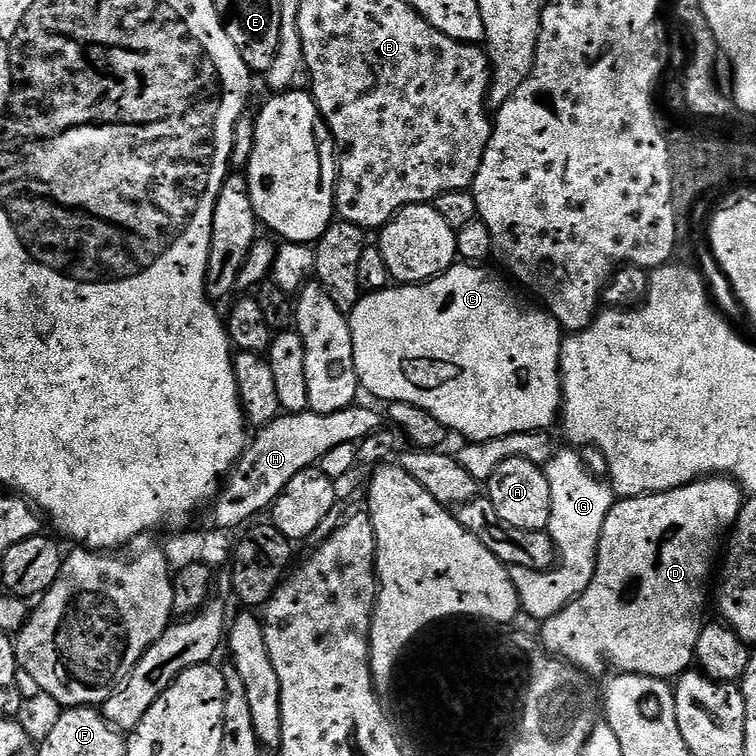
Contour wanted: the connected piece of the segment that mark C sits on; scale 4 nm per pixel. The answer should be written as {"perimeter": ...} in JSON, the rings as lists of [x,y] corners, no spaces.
{"perimeter":[[[457,262],[434,280],[423,286],[389,286],[383,292],[369,292],[361,295],[359,302],[348,316],[348,325],[352,331],[354,342],[354,362],[358,370],[360,387],[365,393],[377,396],[383,402],[393,404],[413,404],[438,418],[449,433],[457,432],[465,436],[468,442],[485,442],[492,439],[502,439],[506,435],[519,432],[542,432],[551,429],[551,424],[557,423],[562,412],[562,381],[560,378],[560,349],[562,347],[562,329],[551,312],[543,307],[535,308],[532,304],[520,300],[515,292],[517,289],[503,275],[495,276],[487,272],[487,267],[477,266],[467,262]]]}

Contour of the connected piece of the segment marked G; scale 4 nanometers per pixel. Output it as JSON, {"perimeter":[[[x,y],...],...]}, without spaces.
{"perimeter":[[[557,451],[543,469],[550,482],[552,507],[546,531],[556,543],[558,563],[550,572],[535,572],[525,568],[512,572],[522,611],[542,622],[554,618],[554,614],[574,602],[590,586],[596,573],[602,530],[614,503],[611,483],[607,479],[599,480],[576,452]]]}

